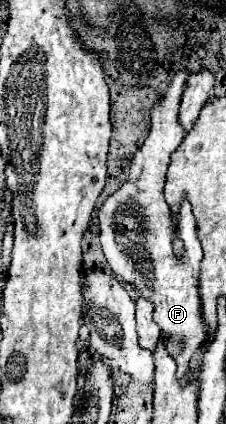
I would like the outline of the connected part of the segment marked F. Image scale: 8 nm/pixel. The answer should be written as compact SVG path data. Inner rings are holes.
M179 70L173 76L167 92L153 104L151 130L131 160L129 180L99 208L99 240L107 264L123 282L131 284L141 298L153 302L153 320L161 328L163 346L177 362L181 384L185 384L189 378L191 354L197 352L197 348L201 348L207 340L207 324L203 324L199 300L199 264L203 258L203 248L195 236L195 218L187 200L181 202L179 218L173 218L163 196L169 158L185 136L177 116L187 76L189 70ZM175 238L183 242L181 256L177 256L173 250Z

